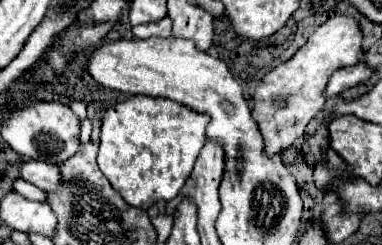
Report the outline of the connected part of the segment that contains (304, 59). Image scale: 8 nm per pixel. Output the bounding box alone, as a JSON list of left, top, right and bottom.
[254,16,362,154]

